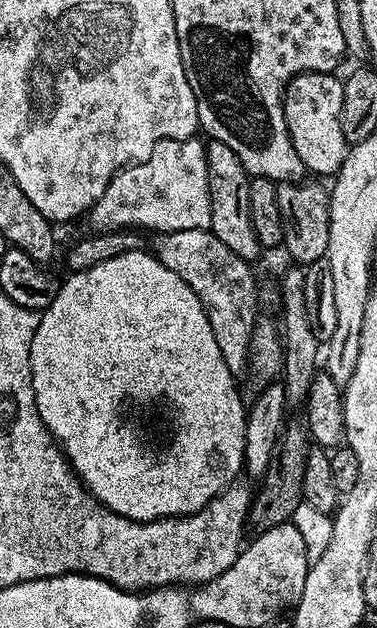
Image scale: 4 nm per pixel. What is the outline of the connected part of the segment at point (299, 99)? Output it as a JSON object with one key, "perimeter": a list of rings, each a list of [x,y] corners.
{"perimeter":[[[326,72],[323,74],[297,74],[285,86],[285,119],[287,120],[287,132],[291,136],[291,144],[295,144],[295,152],[299,152],[299,160],[303,160],[306,171],[313,176],[321,176],[317,174],[329,174],[328,176],[336,175],[337,169],[343,164],[345,159],[345,152],[347,143],[343,136],[343,124],[341,123],[341,113],[343,112],[343,88],[345,87],[344,81],[333,72]]]}

